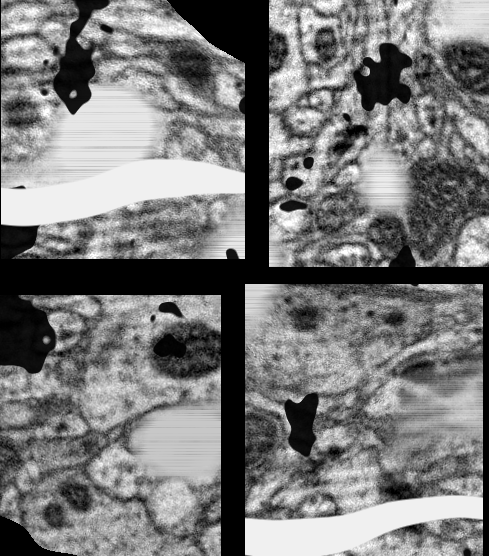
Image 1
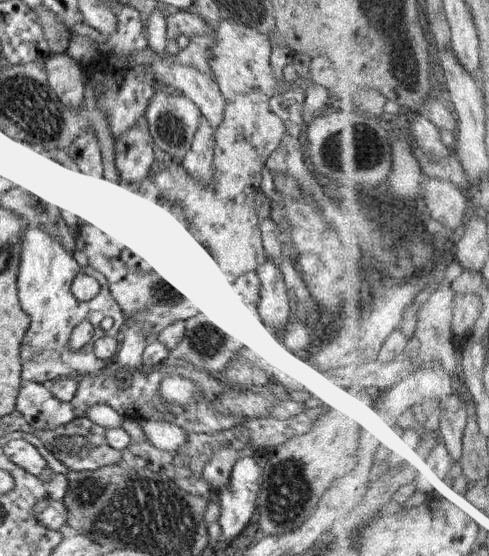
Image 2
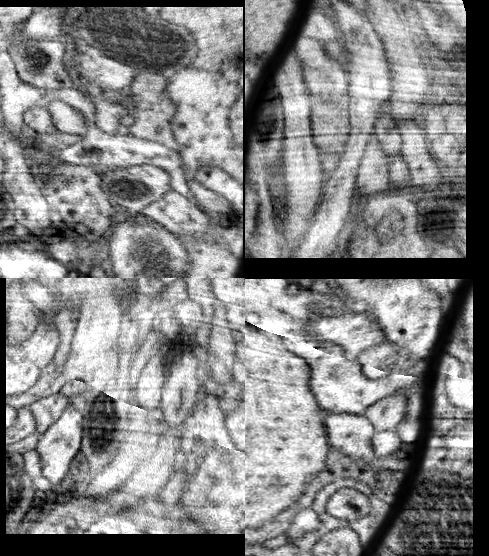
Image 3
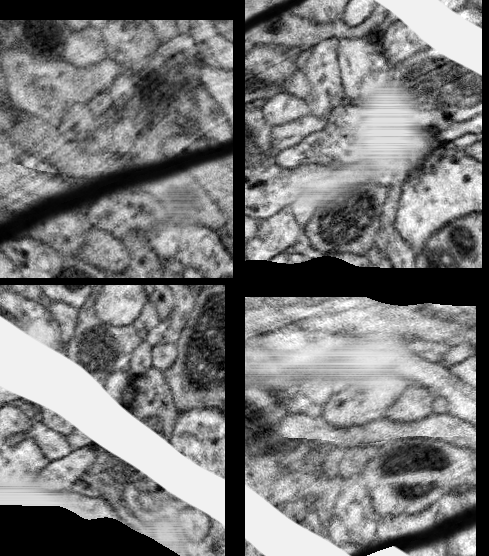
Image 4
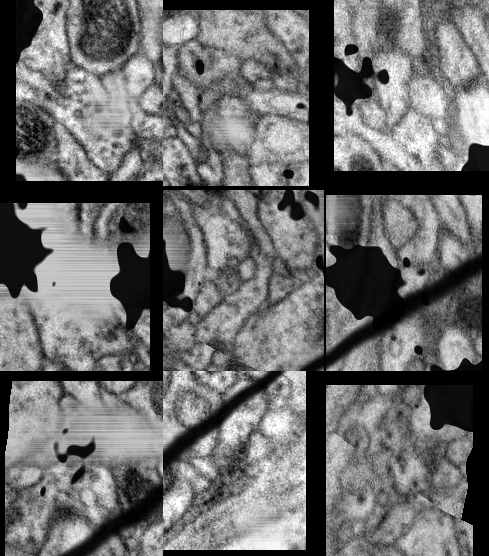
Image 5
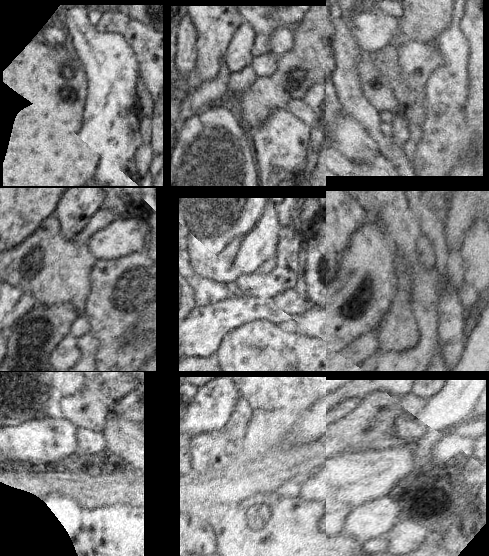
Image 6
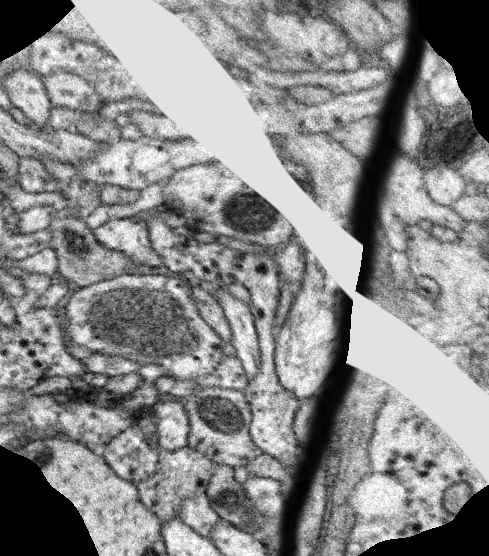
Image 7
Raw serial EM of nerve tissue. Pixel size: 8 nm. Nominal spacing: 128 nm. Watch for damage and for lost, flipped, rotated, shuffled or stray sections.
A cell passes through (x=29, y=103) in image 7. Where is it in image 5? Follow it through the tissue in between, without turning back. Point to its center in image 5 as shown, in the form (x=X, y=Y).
(x=173, y=32)

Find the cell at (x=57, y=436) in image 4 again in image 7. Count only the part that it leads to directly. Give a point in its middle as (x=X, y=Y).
(x=174, y=427)

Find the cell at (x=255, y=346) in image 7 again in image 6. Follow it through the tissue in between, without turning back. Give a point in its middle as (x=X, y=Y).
(x=261, y=243)

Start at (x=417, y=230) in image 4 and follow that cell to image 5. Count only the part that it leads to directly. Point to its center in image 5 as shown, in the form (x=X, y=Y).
(x=72, y=329)

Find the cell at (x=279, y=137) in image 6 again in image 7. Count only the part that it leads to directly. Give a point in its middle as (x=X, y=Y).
(x=130, y=236)

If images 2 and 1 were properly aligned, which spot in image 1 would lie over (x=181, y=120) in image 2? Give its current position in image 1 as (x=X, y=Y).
(x=66, y=318)

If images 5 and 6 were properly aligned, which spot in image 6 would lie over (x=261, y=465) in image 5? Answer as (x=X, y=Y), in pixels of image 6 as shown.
(x=133, y=467)

